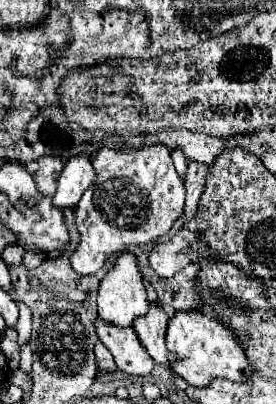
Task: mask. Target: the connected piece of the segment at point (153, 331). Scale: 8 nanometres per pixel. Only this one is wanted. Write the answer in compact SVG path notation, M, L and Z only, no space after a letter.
M149 304L149 312L143 316L137 316L133 320L133 328L139 334L141 344L145 346L145 350L149 352L149 356L163 366L169 366L173 358L173 354L167 350L165 346L165 330L167 330L167 312L163 306L159 304Z

